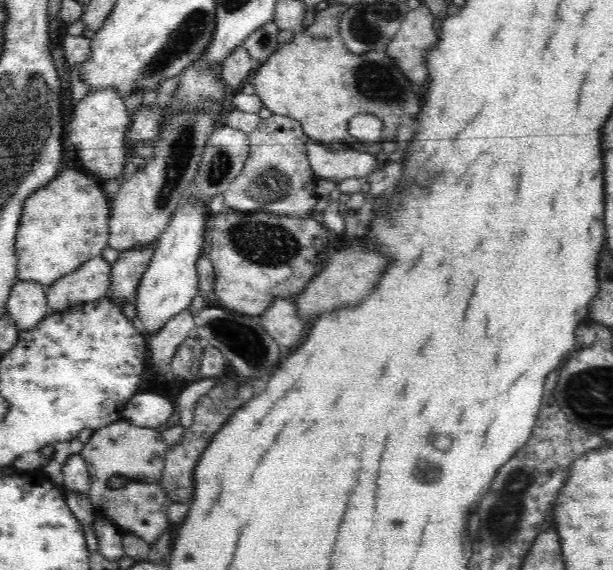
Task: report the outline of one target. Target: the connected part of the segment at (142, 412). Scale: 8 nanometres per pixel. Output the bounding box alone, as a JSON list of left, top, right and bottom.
[121,390,176,428]

